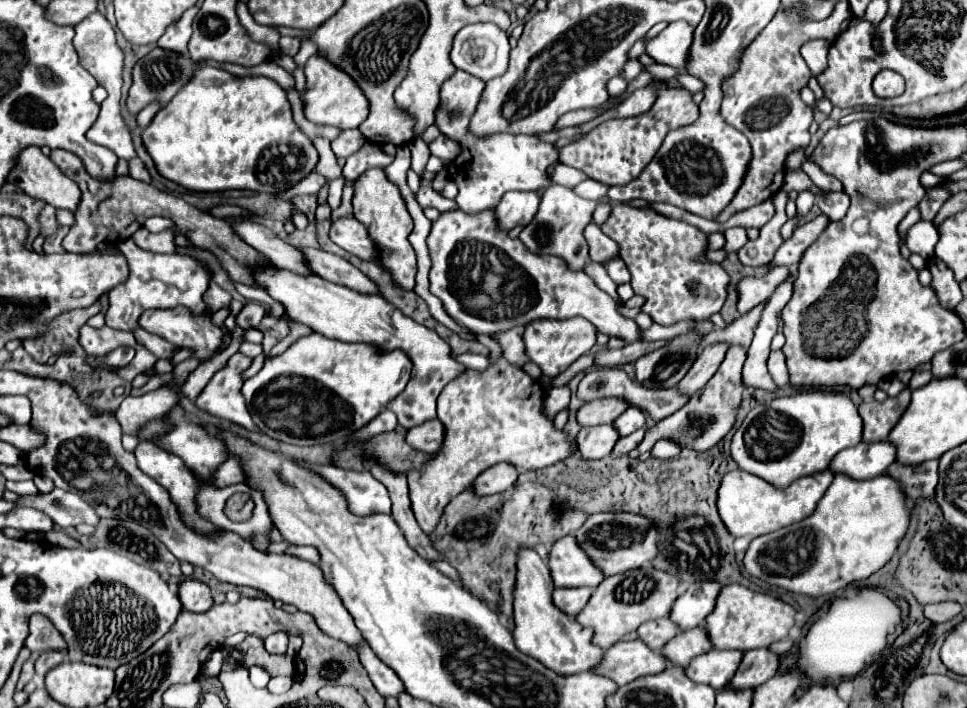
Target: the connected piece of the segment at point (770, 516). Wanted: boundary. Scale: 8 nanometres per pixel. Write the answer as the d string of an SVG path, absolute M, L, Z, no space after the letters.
M737 468L737 470L723 476L723 482L721 482L721 488L719 488L717 508L719 508L721 520L725 522L727 530L735 538L747 536L747 534L763 536L763 534L791 526L791 524L801 522L803 518L811 516L817 502L823 498L825 490L831 486L833 476L835 474L831 470L825 470L821 474L799 478L793 484L789 484L787 488L781 490L781 488L773 488L769 482Z

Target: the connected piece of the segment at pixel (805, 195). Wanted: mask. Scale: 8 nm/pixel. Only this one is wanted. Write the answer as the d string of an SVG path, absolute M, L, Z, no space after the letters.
M804 191L798 194L796 199L797 206L797 219L800 220L815 204L815 196L808 191Z

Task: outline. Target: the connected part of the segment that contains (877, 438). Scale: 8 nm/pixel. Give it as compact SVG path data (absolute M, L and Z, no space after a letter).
M907 386L895 398L887 398L885 402L863 402L859 406L859 414L863 418L863 442L883 442L887 440L893 426L899 422L903 412L911 402L911 388Z

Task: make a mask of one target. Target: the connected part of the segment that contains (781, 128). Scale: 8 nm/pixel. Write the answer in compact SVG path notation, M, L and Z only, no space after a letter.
M847 1L835 5L833 14L827 20L811 22L803 16L803 4L793 4L789 10L779 10L765 30L745 48L737 72L733 72L721 86L723 104L721 116L739 132L743 132L753 148L753 160L743 186L735 194L733 202L715 218L727 222L735 212L747 210L771 198L783 186L785 158L809 144L809 126L813 122L813 108L803 104L801 88L809 82L809 68L801 58L800 48L813 40L825 38L835 40L841 32L841 24L849 18Z

